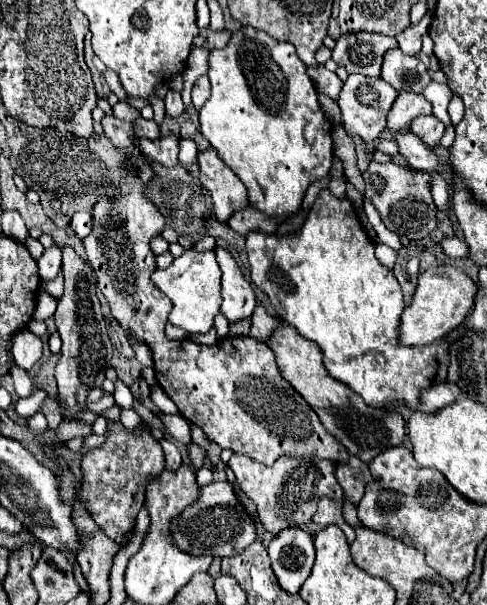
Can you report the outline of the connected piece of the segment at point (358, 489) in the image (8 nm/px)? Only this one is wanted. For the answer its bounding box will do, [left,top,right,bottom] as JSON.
[336,457,370,505]

